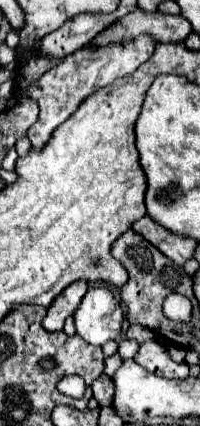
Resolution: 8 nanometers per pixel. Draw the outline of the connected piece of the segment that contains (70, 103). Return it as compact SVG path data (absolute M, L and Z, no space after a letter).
M142 34L138 36L136 40L132 42L126 42L126 44L112 44L112 46L106 46L104 50L98 48L98 50L78 50L70 56L64 58L62 64L58 64L54 70L46 72L34 86L30 86L26 90L26 96L34 98L38 104L40 104L40 118L38 122L28 130L28 138L32 142L34 148L42 148L50 134L66 120L70 118L72 112L76 112L76 108L80 106L80 102L90 96L92 92L108 86L110 82L126 76L126 74L132 74L140 64L144 64L152 52L154 52L154 40L148 36L148 34Z

